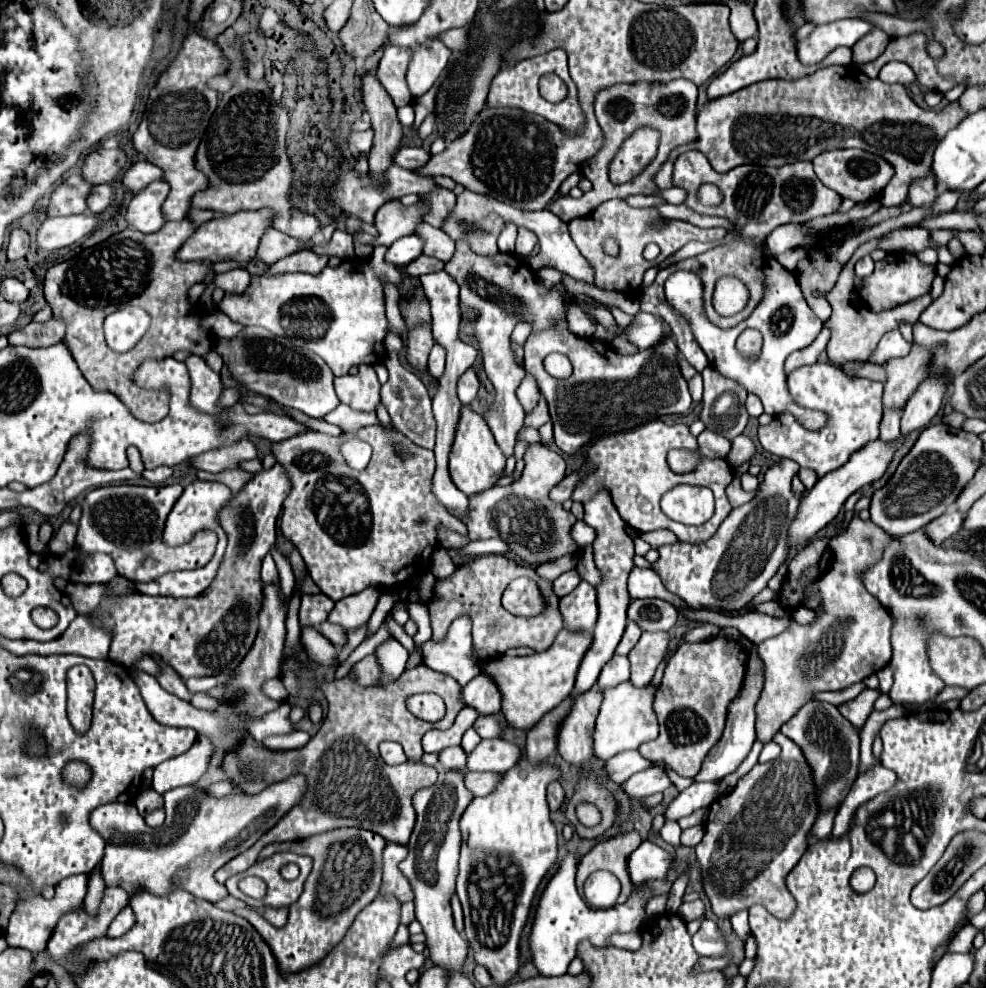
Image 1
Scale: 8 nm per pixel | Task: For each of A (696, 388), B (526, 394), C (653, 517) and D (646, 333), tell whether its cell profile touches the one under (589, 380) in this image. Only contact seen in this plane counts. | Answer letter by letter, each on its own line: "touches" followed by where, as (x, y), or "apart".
A: touches (690, 393)
B: touches (537, 385)
C: touches (617, 432)
D: touches (655, 344)

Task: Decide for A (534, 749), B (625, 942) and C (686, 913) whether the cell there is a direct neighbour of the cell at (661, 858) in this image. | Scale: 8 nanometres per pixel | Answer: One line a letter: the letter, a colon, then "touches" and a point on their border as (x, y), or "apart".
A: apart
B: apart
C: apart

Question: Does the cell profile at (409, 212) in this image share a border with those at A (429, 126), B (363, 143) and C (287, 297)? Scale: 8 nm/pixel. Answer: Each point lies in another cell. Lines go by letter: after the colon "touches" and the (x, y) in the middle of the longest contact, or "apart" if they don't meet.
A: apart
B: apart
C: touches (381, 244)

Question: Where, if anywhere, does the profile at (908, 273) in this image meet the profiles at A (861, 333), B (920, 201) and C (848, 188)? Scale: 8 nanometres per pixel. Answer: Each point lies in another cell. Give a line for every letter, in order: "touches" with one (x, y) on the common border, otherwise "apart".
A: touches (886, 309)
B: apart
C: apart

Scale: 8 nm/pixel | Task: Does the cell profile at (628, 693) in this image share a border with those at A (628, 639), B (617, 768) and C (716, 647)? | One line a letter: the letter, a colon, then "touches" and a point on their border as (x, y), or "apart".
A: apart
B: touches (620, 752)
C: touches (656, 719)

